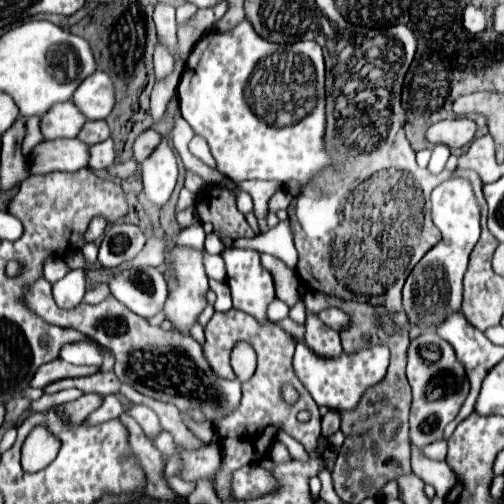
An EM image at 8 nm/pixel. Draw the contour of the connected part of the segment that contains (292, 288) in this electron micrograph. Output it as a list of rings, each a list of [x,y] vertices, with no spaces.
[[[261,254],[261,264],[275,276],[277,282],[277,298],[283,300],[289,308],[297,304],[297,274],[283,266],[281,260],[277,260],[271,254]]]

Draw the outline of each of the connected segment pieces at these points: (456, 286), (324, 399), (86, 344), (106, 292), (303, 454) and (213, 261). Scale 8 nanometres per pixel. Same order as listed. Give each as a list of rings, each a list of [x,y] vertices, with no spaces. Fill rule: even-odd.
[[[449,178],[431,192],[431,212],[433,222],[441,230],[443,240],[439,240],[411,270],[403,286],[403,310],[407,312],[409,324],[421,328],[437,328],[451,312],[461,310],[463,298],[463,274],[467,270],[467,260],[473,250],[475,238],[479,240],[479,206],[473,196],[471,184],[463,178]]]
[[[299,342],[293,356],[293,368],[295,368],[295,376],[303,382],[303,386],[307,388],[307,392],[313,396],[317,404],[329,406],[333,410],[339,408],[351,410],[355,408],[355,402],[359,402],[359,396],[365,392],[365,384],[375,384],[385,377],[386,356],[389,357],[389,353],[387,346],[373,346],[363,352],[359,350],[353,356],[347,356],[343,352],[339,358],[331,360],[331,358],[315,356],[303,342]]]
[[[91,338],[79,340],[75,344],[65,344],[59,352],[59,358],[71,362],[71,364],[101,364],[99,344]]]
[[[99,286],[97,290],[91,290],[89,294],[85,294],[83,302],[85,302],[85,304],[99,304],[99,302],[103,302],[107,296],[111,296],[111,290],[109,290],[107,286]]]
[[[281,431],[277,435],[277,440],[285,444],[285,446],[289,450],[290,455],[294,459],[297,459],[301,462],[307,462],[309,460],[309,455],[304,449],[303,445],[293,439],[291,436],[288,436],[285,432]]]
[[[209,256],[205,258],[205,272],[209,278],[215,280],[225,280],[225,262],[221,256]]]

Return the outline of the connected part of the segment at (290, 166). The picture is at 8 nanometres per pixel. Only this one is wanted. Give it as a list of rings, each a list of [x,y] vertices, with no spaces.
[[[245,18],[239,26],[235,26],[229,32],[209,32],[203,36],[185,66],[185,72],[181,76],[179,88],[177,88],[177,98],[181,106],[181,114],[187,120],[187,124],[193,128],[195,134],[203,136],[211,148],[211,154],[217,162],[217,170],[231,178],[233,182],[239,180],[279,180],[279,182],[289,182],[297,180],[299,184],[307,184],[317,172],[325,170],[331,166],[331,158],[325,152],[325,142],[323,142],[323,132],[325,132],[325,64],[323,64],[323,50],[317,42],[297,42],[297,44],[271,44],[267,40],[261,40],[261,36],[251,28],[250,22]]]

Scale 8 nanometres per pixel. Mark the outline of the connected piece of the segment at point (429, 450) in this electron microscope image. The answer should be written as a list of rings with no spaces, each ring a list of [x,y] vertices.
[[[437,440],[433,444],[429,444],[427,448],[423,448],[423,454],[431,460],[445,460],[447,456],[447,442],[445,440]]]

